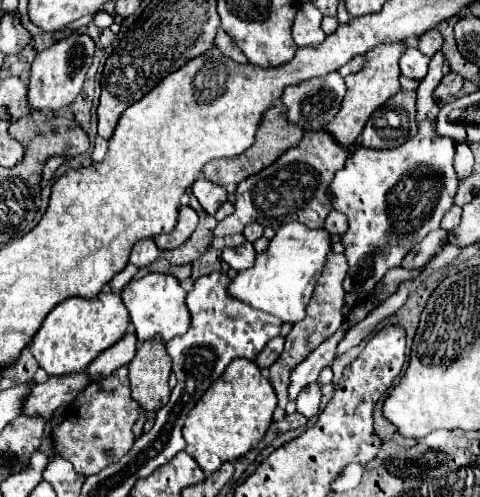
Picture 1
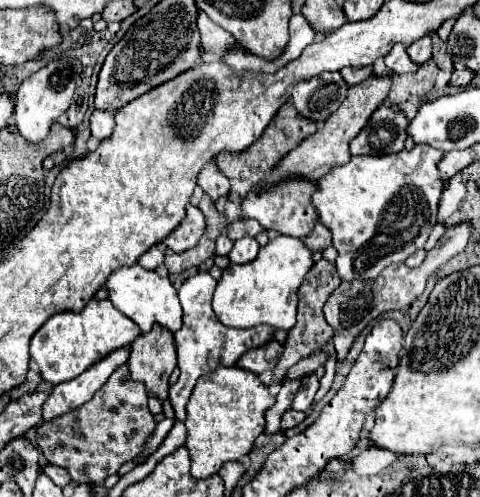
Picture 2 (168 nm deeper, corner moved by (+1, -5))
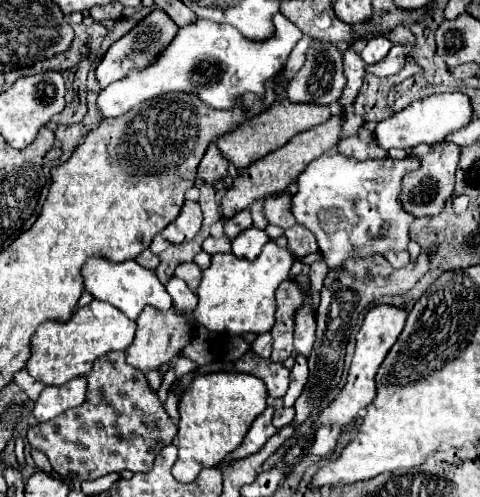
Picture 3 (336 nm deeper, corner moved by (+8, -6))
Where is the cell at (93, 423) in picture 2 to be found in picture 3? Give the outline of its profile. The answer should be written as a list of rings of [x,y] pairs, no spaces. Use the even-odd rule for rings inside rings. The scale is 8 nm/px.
[[[108,352],[108,356],[100,356],[96,360],[92,372],[86,376],[88,380],[88,394],[82,406],[68,410],[60,414],[54,420],[36,424],[28,428],[28,440],[34,448],[42,450],[54,468],[56,474],[60,474],[66,480],[96,480],[100,476],[106,476],[110,472],[122,472],[122,470],[132,470],[132,472],[148,472],[154,464],[156,454],[172,444],[178,428],[172,422],[172,418],[166,414],[158,394],[150,388],[146,374],[140,372],[138,368],[132,368],[126,362],[124,352]]]

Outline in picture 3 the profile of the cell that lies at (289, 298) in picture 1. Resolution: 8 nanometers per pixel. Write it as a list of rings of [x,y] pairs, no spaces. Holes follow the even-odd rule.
[[[268,242],[256,260],[236,258],[232,254],[214,254],[210,266],[202,272],[198,286],[196,320],[210,332],[224,334],[260,334],[274,326],[276,300],[274,292],[280,282],[288,280],[292,266],[292,254],[288,248],[280,248],[276,242]]]

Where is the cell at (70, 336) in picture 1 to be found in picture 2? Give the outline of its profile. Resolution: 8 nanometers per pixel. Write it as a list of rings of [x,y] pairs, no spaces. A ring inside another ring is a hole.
[[[93,297],[81,313],[65,311],[47,319],[31,339],[31,359],[39,365],[41,377],[47,383],[59,385],[75,379],[87,367],[101,361],[107,353],[125,347],[139,333],[139,327],[121,311],[117,311],[109,299],[101,301]]]

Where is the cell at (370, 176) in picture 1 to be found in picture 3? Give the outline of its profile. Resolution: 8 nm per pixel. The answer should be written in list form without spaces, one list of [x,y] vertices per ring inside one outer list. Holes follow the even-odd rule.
[[[338,152],[324,154],[310,162],[298,176],[298,192],[292,196],[292,214],[298,224],[306,226],[318,240],[330,268],[338,268],[352,256],[368,258],[388,250],[400,252],[408,248],[408,228],[414,220],[400,204],[402,176],[416,170],[416,158],[404,160],[352,160]]]

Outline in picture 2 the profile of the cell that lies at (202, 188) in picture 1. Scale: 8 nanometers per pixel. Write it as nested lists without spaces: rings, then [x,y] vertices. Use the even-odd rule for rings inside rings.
[[[215,163],[203,167],[203,171],[197,177],[197,185],[203,189],[205,195],[209,195],[213,203],[217,203],[219,197],[229,195],[229,179],[215,167]]]

